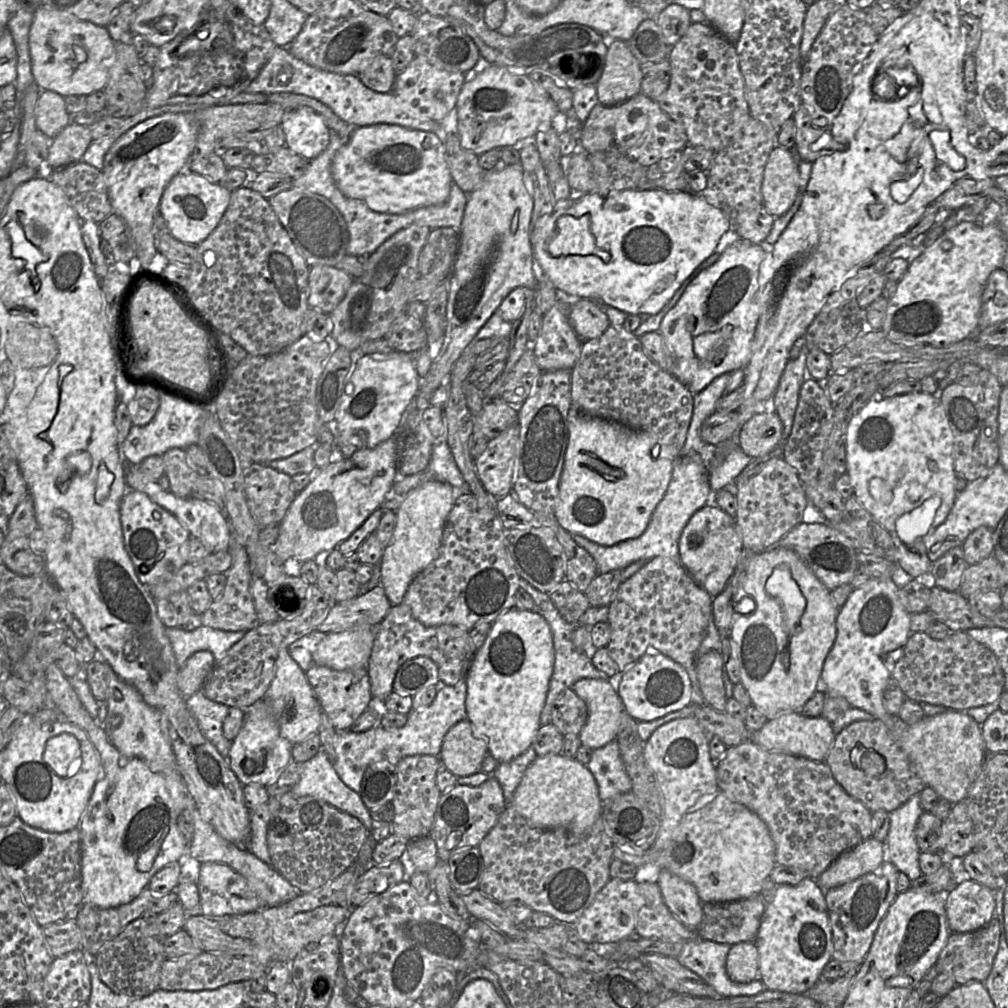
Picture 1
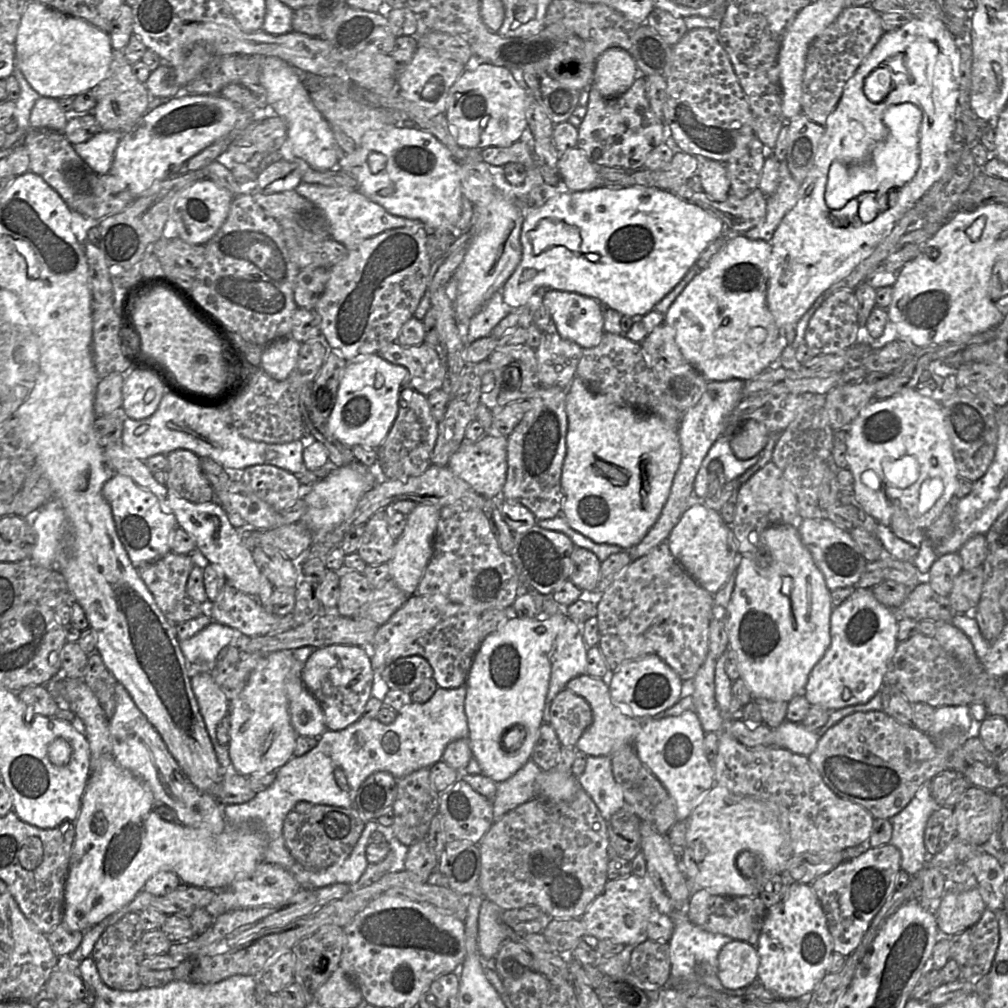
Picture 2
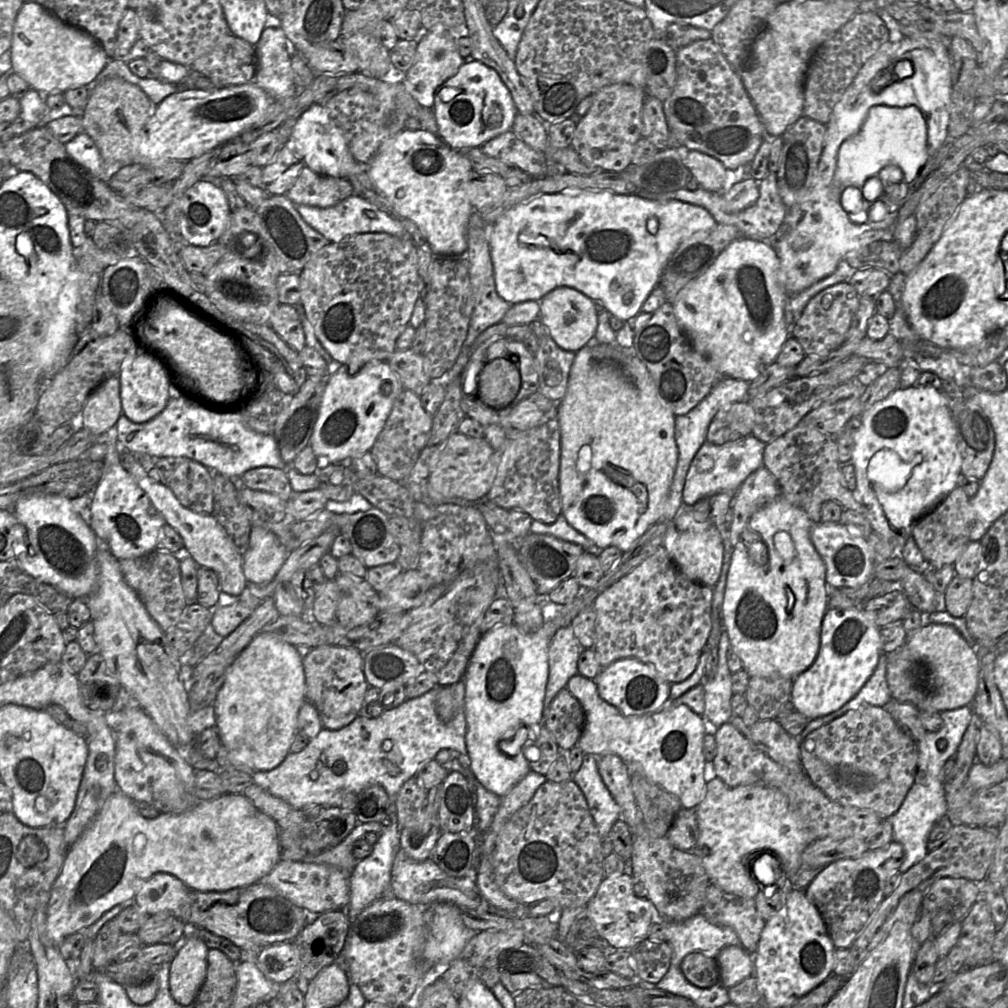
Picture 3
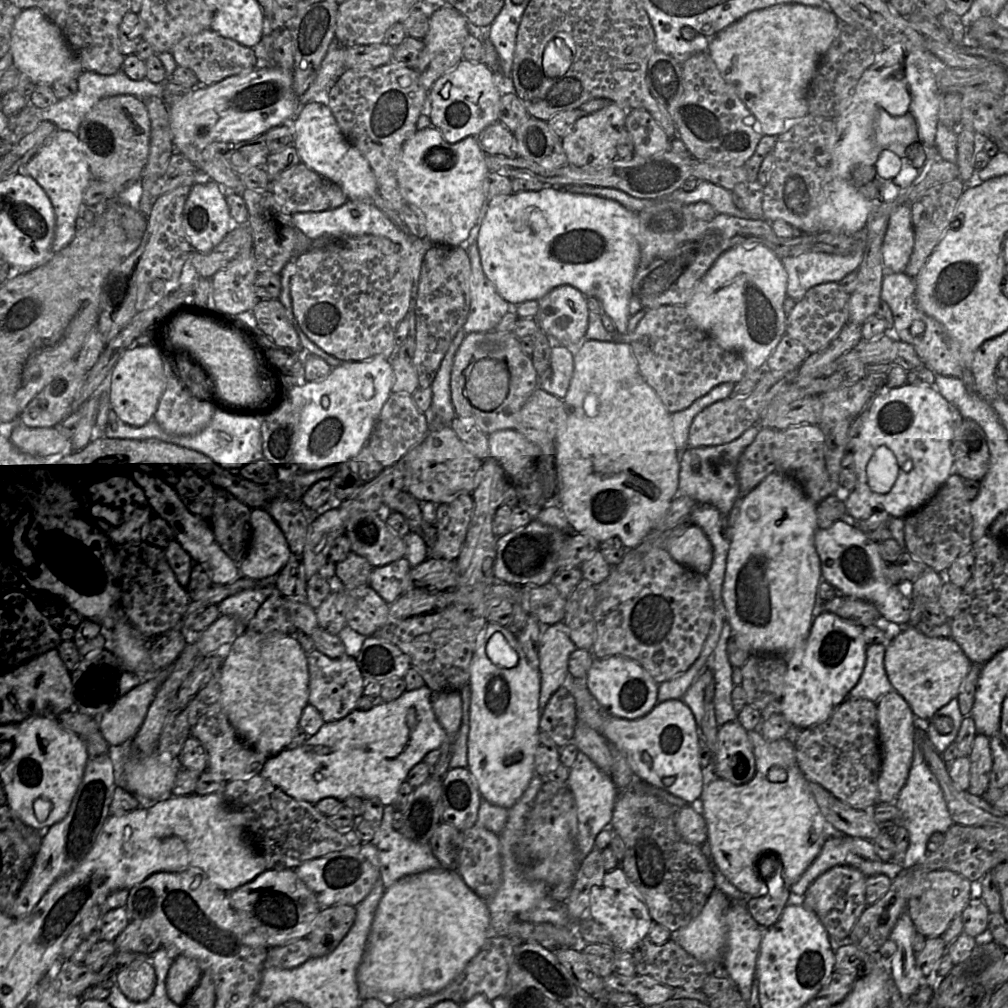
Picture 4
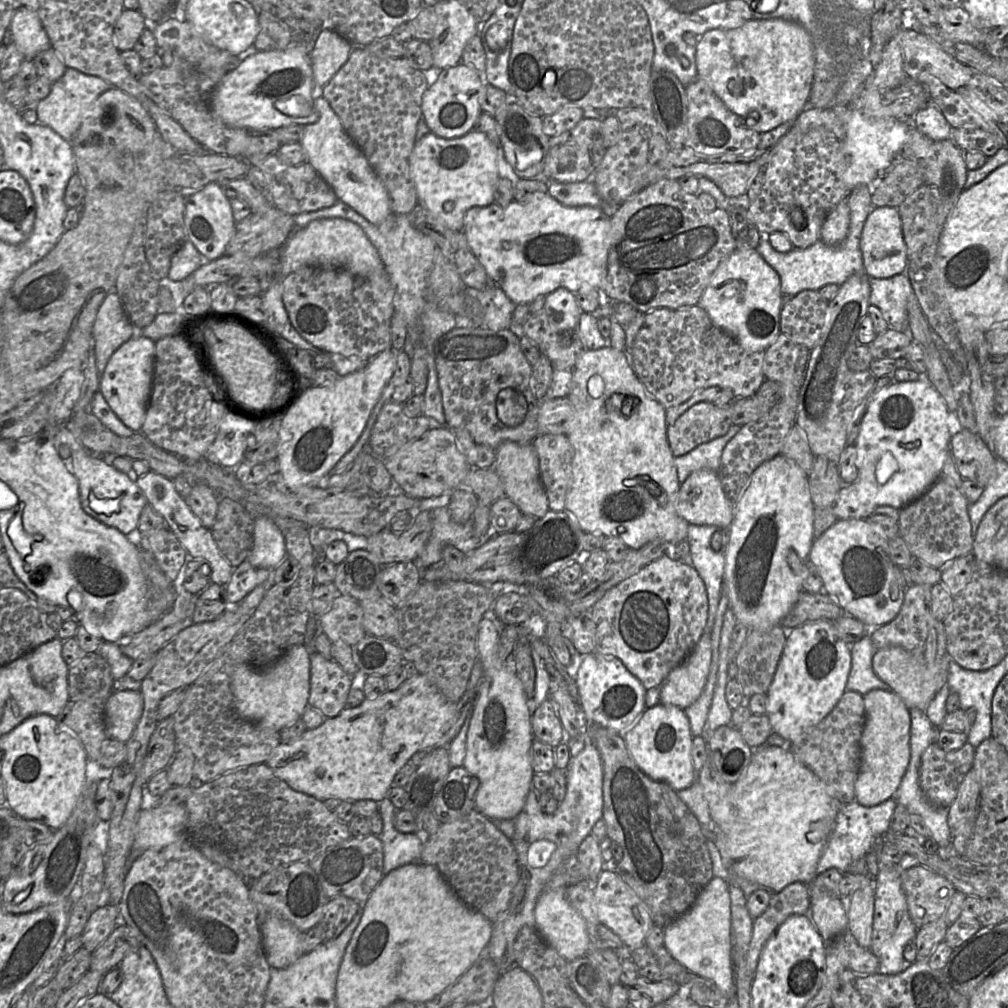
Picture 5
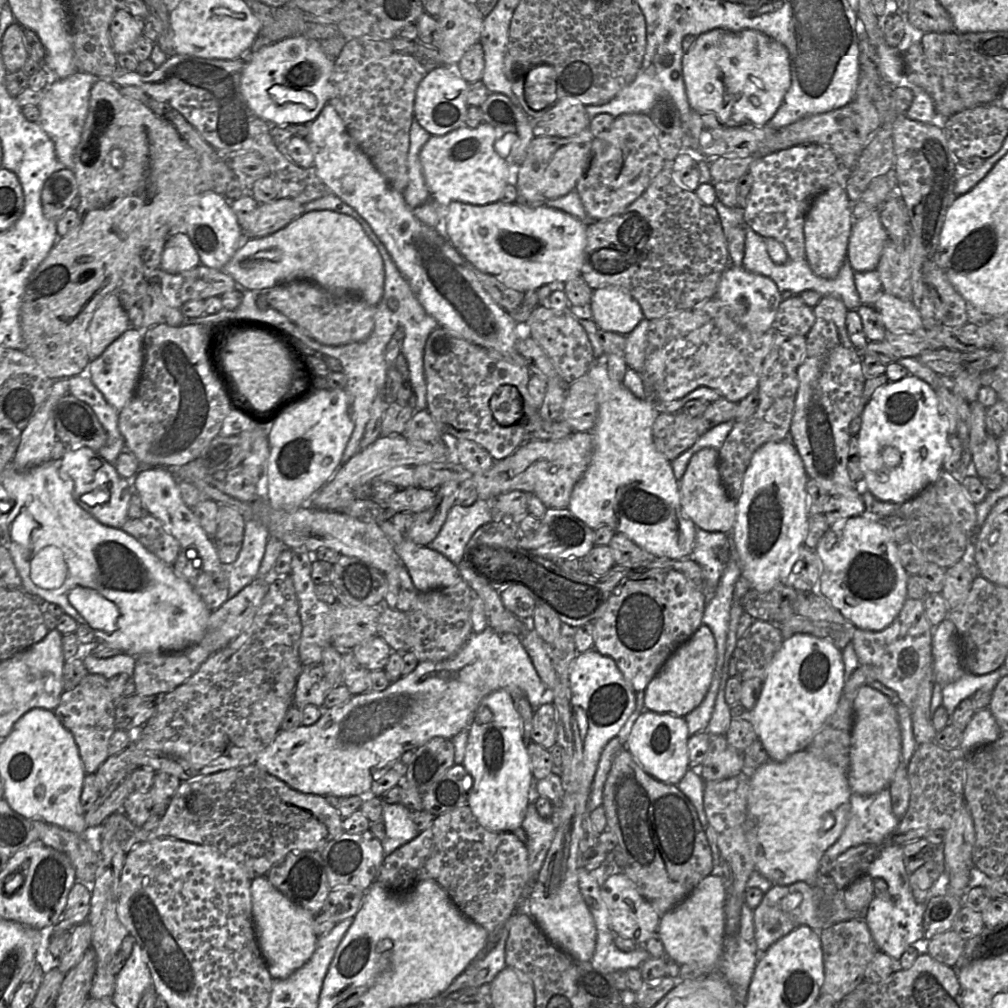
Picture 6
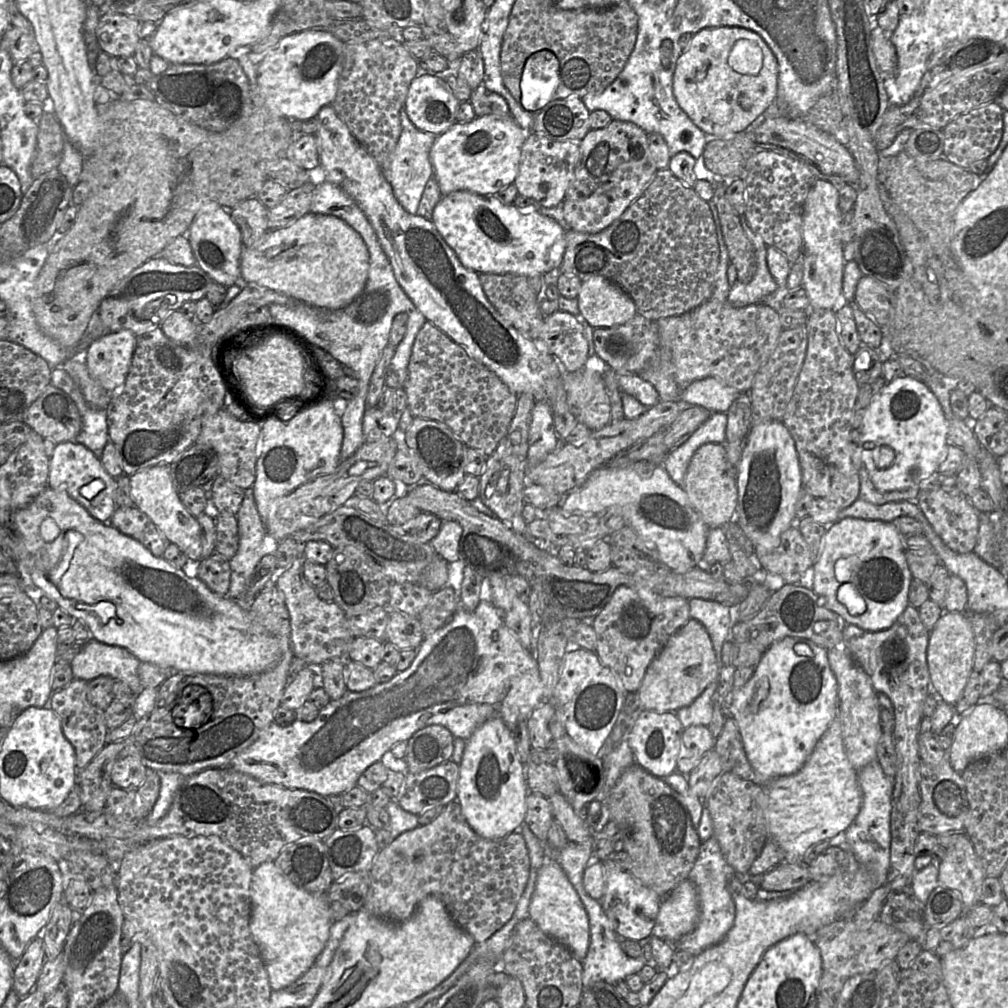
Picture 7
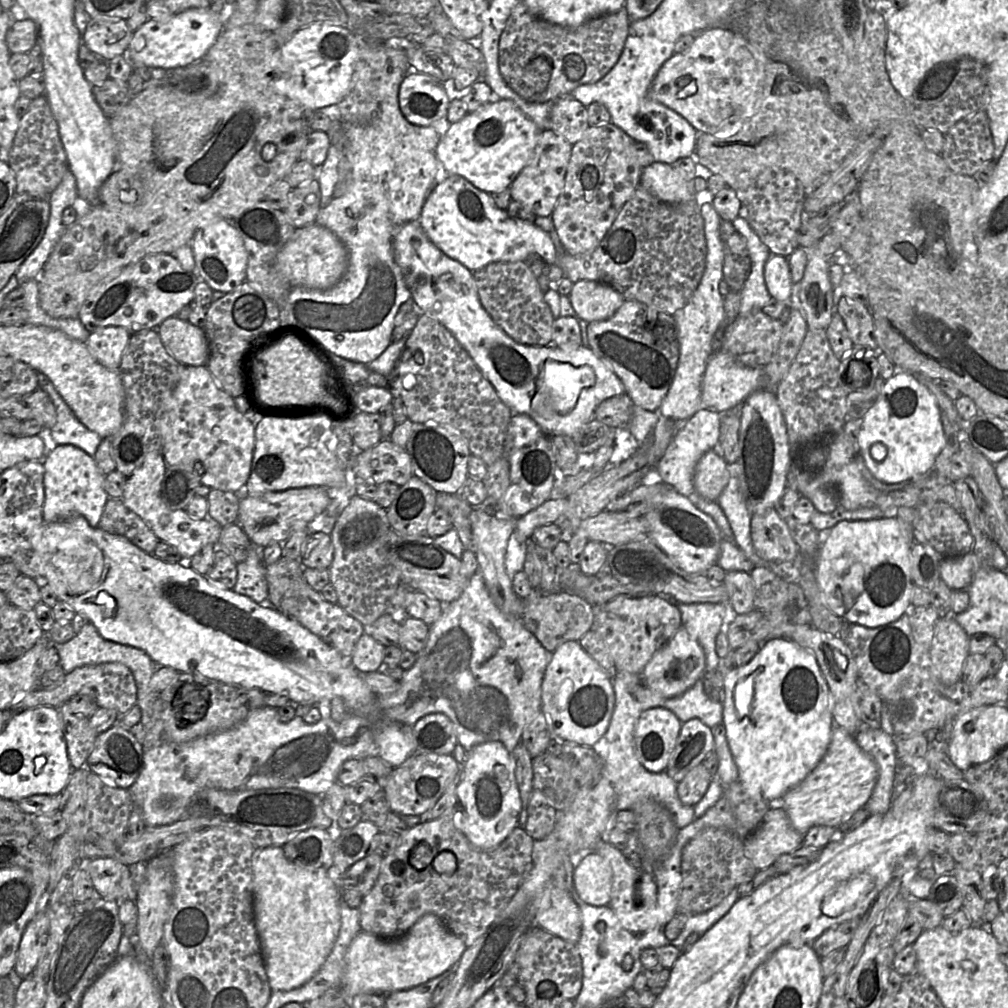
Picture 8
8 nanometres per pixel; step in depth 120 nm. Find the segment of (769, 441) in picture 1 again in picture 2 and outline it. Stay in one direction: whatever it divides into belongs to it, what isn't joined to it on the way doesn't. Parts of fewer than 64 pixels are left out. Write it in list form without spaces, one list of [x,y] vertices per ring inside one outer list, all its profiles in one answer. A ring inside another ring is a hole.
[[[746,420],[730,439],[730,446],[735,456],[741,460],[761,454],[769,440],[769,431],[756,420]]]

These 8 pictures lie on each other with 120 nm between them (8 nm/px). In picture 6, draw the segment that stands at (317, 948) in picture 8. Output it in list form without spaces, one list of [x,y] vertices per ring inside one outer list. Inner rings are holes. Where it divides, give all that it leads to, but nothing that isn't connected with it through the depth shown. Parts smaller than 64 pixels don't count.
[[[259,876],[251,882],[252,915],[257,943],[272,979],[285,979],[314,954],[319,937],[314,930],[315,915],[292,903],[268,880]]]

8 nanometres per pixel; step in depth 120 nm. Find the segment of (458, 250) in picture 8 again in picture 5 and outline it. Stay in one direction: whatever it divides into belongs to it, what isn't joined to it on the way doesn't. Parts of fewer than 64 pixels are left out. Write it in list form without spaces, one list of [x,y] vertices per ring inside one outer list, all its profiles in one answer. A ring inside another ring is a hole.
[[[535,192],[525,200],[513,200],[507,205],[494,202],[488,206],[468,209],[464,215],[462,232],[488,276],[518,305],[530,304],[538,296],[546,296],[558,288],[566,288],[574,293],[583,286],[591,286],[602,293],[607,274],[610,225],[610,217],[599,208],[569,207],[558,202],[548,192]]]

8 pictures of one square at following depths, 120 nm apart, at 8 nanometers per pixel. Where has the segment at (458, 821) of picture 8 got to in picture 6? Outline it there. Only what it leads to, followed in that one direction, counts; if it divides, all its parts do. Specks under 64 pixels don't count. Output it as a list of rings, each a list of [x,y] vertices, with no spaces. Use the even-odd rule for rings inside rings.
[[[497,690],[478,706],[468,728],[463,767],[472,778],[467,806],[479,824],[494,832],[512,832],[522,826],[529,804],[530,786],[535,783],[523,738],[521,718],[511,693]]]

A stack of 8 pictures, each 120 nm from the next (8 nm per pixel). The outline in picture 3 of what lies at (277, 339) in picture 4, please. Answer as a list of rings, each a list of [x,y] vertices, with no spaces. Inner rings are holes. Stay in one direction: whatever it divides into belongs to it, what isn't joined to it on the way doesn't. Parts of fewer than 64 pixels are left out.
[[[279,304],[270,317],[269,325],[297,352],[305,347],[305,333],[300,317],[293,305]]]

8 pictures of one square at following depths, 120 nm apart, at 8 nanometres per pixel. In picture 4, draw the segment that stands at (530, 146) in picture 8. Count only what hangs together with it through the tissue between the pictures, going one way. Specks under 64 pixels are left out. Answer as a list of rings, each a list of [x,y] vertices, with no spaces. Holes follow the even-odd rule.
[[[431,126],[417,130],[404,143],[396,171],[397,181],[406,203],[421,211],[427,238],[433,244],[465,246],[472,228],[479,222],[479,215],[483,217],[487,204],[485,181],[489,173],[486,156],[491,155],[486,155],[482,151],[477,137],[469,136],[450,144],[436,128]]]

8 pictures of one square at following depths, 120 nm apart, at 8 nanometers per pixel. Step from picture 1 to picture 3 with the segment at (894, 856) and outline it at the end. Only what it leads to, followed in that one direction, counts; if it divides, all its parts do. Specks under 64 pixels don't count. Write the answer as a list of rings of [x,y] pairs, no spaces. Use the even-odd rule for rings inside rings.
[[[926,732],[925,736],[916,742],[918,760],[914,783],[898,811],[889,818],[893,828],[893,841],[899,842],[905,852],[904,861],[899,868],[901,873],[909,870],[928,854],[928,834],[934,824],[948,813],[940,772],[949,758],[942,758],[940,751],[936,749],[935,741],[939,738],[940,735],[931,735],[931,732]]]

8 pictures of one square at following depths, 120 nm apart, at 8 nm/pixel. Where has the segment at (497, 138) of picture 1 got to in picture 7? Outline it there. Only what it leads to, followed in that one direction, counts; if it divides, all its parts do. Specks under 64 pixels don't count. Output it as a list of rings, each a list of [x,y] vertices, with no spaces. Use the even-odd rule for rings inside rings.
[[[428,73],[412,80],[404,109],[418,129],[440,135],[457,123],[460,103],[443,78]]]

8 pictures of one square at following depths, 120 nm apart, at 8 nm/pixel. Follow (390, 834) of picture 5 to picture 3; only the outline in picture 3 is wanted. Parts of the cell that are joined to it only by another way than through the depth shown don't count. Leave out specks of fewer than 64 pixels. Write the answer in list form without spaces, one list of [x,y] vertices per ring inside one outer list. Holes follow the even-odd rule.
[[[403,851],[397,853],[392,871],[389,895],[411,904],[430,905],[434,902],[448,902],[461,909],[484,908],[498,914],[498,908],[489,904],[479,893],[476,880],[469,876],[453,877],[443,871],[431,858],[417,862],[408,858]]]

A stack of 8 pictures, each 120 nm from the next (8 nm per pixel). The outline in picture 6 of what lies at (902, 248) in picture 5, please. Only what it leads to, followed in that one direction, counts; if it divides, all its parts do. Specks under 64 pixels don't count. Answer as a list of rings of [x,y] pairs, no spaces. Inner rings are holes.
[[[880,209],[855,221],[847,251],[847,259],[854,271],[875,271],[888,239],[889,234],[882,224]]]

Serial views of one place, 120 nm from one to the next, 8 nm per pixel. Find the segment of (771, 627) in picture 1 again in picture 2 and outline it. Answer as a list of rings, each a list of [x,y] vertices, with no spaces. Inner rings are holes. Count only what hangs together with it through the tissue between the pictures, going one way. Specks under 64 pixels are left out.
[[[773,525],[765,529],[761,534],[759,534],[759,536],[761,536],[760,541],[762,541],[762,545],[766,545],[769,548],[772,561],[768,567],[762,568],[756,562],[756,554],[745,553],[743,555],[739,555],[734,590],[727,607],[727,633],[729,647],[733,649],[737,655],[740,678],[743,679],[748,686],[753,699],[764,698],[770,701],[788,703],[793,697],[797,695],[804,695],[804,689],[810,672],[823,657],[830,645],[830,618],[834,606],[832,605],[831,591],[826,585],[825,578],[816,566],[811,553],[803,544],[796,525]]]

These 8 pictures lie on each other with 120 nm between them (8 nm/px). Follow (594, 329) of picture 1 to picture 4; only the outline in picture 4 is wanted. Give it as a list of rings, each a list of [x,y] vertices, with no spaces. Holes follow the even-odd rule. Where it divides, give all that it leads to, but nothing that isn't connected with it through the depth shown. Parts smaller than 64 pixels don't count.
[[[564,284],[538,300],[540,309],[535,319],[554,343],[576,349],[584,340],[590,310],[587,297],[574,286]]]

